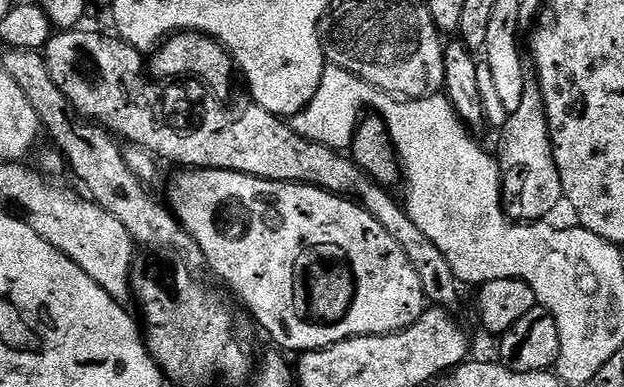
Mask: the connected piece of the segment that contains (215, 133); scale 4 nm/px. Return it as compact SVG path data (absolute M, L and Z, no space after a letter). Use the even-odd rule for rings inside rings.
M57 31L50 36L46 43L43 56L47 63L47 71L51 71L51 79L55 79L55 87L67 95L70 103L77 108L83 117L109 130L114 138L128 143L130 146L146 149L158 158L166 157L169 161L178 161L178 166L190 169L226 169L239 171L243 175L255 175L268 181L290 181L296 185L317 185L329 193L351 195L352 200L362 205L379 223L383 223L383 231L403 247L403 255L411 259L411 267L415 267L415 275L419 275L419 283L425 292L426 302L450 311L456 310L461 301L463 286L461 280L451 271L451 263L443 256L443 251L415 227L411 215L400 200L392 197L390 190L379 182L374 181L369 174L364 173L352 156L320 145L318 141L299 135L293 130L288 120L277 117L262 105L249 103L246 109L237 114L228 113L222 102L209 91L203 93L188 93L185 89L177 89L173 97L160 89L160 84L154 83L147 76L147 65L141 57L142 50L128 45L120 36L104 37L101 33L81 33L82 31ZM173 101L173 117L165 113L165 108Z

